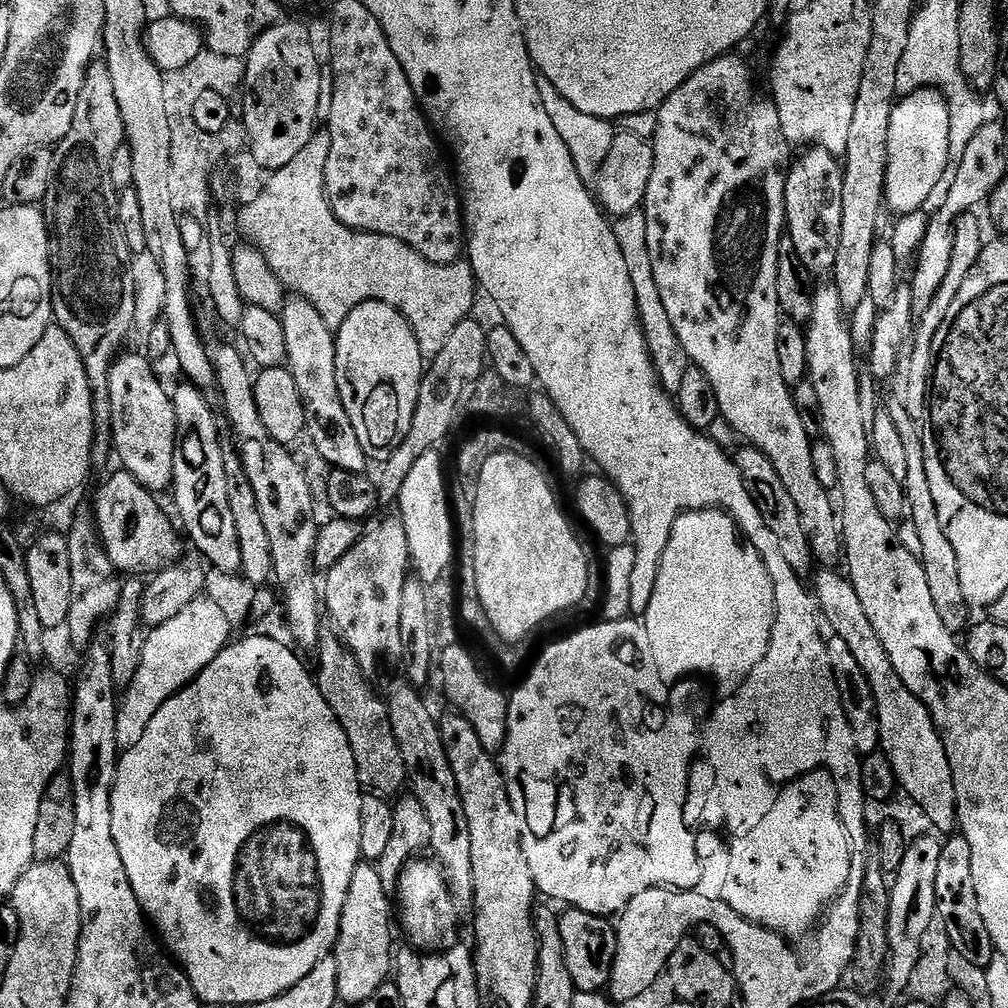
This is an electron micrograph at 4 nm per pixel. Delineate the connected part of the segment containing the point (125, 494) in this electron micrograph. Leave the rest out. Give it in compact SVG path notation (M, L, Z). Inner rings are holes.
M117 470L97 490L94 523L100 534L100 542L117 573L152 574L170 564L177 563L183 557L180 555L184 552L185 541L177 525L175 523L172 525L168 521L167 514L156 505L156 500L157 497L153 493L141 486L129 472L123 470Z

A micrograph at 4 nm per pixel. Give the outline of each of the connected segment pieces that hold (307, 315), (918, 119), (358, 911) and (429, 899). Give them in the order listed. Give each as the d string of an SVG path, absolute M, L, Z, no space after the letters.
M292 298L292 301L282 311L284 321L284 339L288 341L287 367L290 369L294 382L304 400L304 414L306 417L306 432L316 443L316 448L326 459L336 459L344 466L352 466L358 457L356 435L350 426L350 418L346 414L346 406L342 406L342 398L336 381L336 337L333 329L324 324L322 315L303 298Z
M920 88L911 92L908 96L895 101L890 114L890 126L888 127L888 165L884 175L884 198L887 207L896 211L897 217L910 215L912 212L920 212L923 204L932 196L932 191L940 184L944 171L949 171L948 158L950 141L950 110L945 93L939 88Z
M362 862L350 878L350 890L340 918L340 933L336 939L334 955L338 966L337 997L352 1006L376 995L377 990L389 979L394 968L392 926L388 922L388 900L378 870Z
M413 858L404 867L398 885L400 896L400 920L404 923L404 932L408 935L407 943L413 949L432 954L443 949L448 939L456 932L456 911L458 905L452 899L444 874L431 859Z

